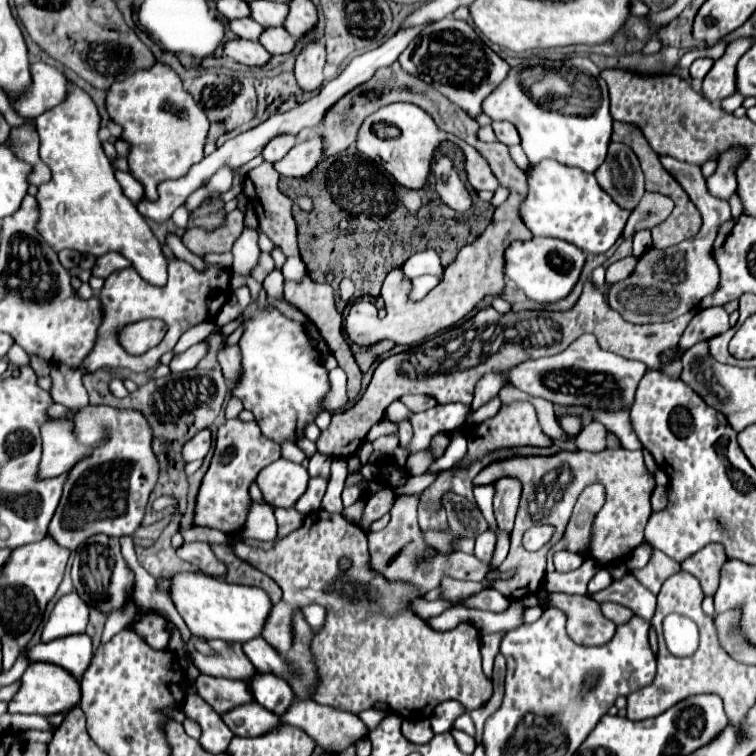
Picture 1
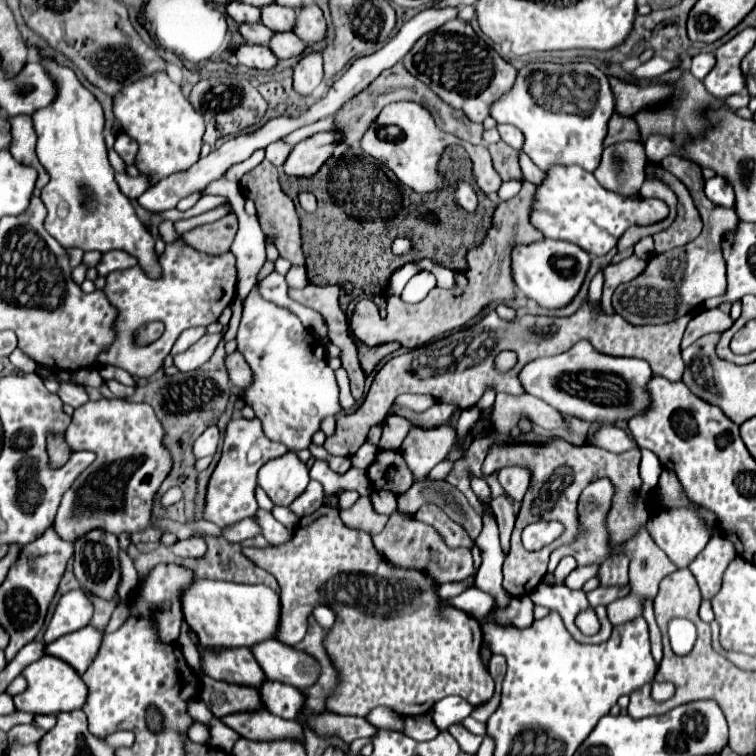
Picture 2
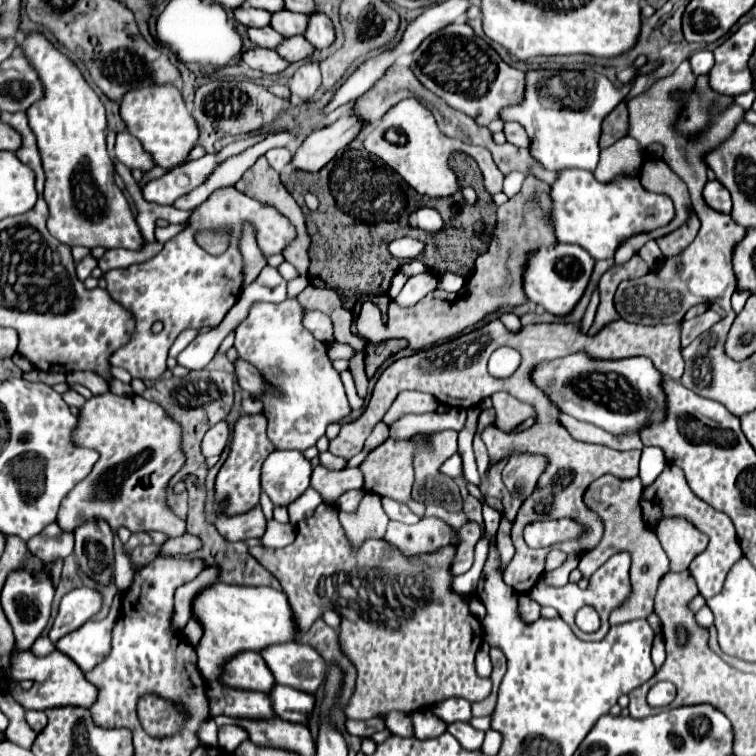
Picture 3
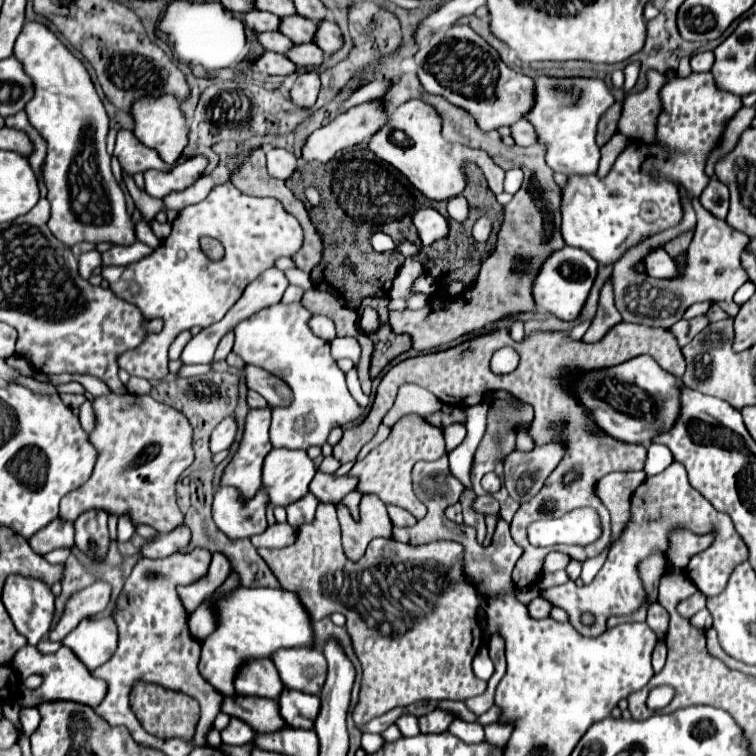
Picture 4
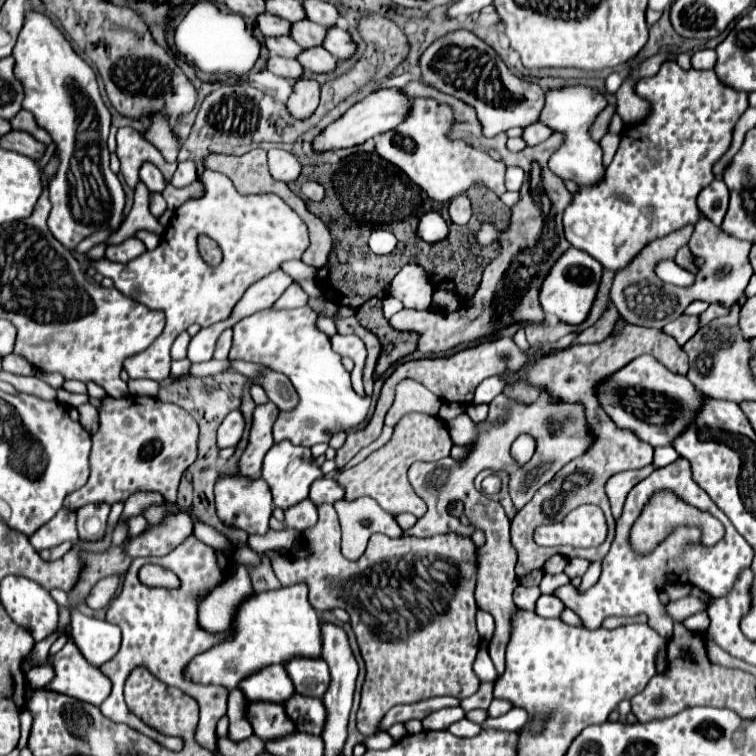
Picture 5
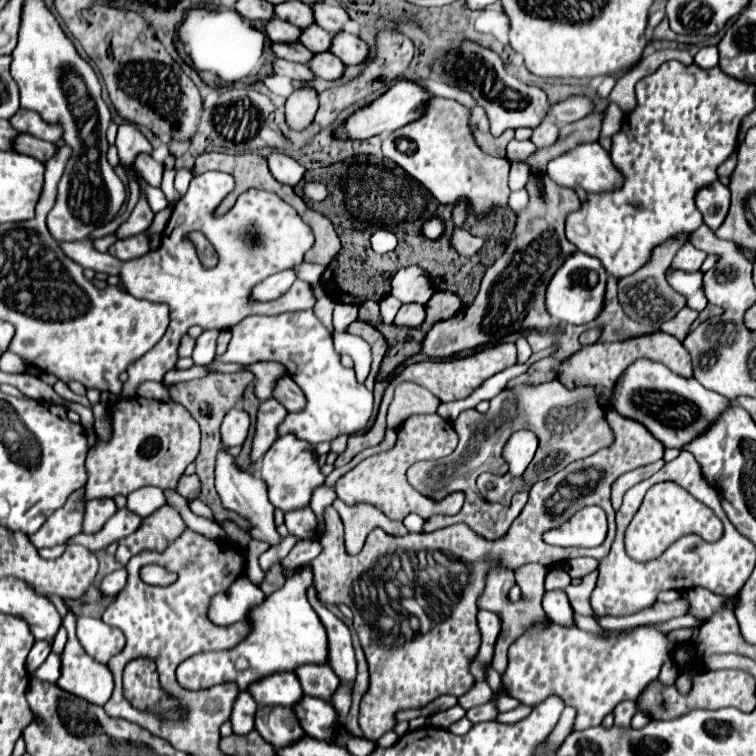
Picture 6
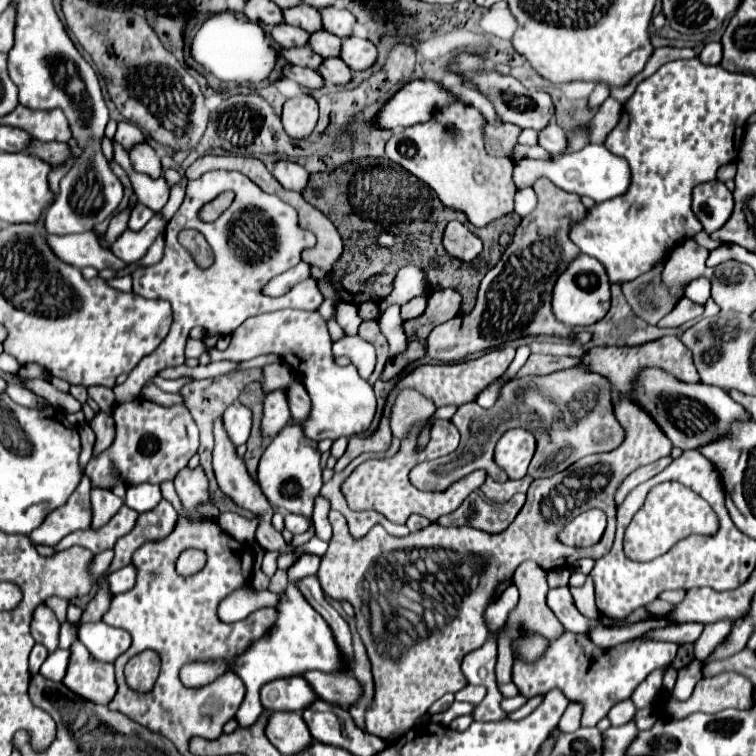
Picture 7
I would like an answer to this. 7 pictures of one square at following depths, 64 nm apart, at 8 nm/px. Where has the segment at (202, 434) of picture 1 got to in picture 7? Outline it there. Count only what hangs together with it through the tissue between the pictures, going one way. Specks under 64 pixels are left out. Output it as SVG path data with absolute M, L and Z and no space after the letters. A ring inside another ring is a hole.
M232 404L224 412L224 426L228 430L230 440L240 446L248 440L250 428L252 428L252 412L244 404Z

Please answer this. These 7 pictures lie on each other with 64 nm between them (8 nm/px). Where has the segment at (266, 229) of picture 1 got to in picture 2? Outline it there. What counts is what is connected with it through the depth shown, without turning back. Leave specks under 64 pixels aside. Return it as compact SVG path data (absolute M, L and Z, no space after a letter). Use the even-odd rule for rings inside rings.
M262 160L254 170L250 170L248 174L242 176L240 180L240 192L244 196L248 196L250 200L254 200L256 204L256 210L258 210L258 216L260 216L260 224L262 224L262 230L266 234L272 234L274 240L276 240L276 248L280 250L280 256L290 260L294 266L304 266L306 260L304 260L304 252L302 252L302 238L300 238L300 218L296 214L296 206L292 202L290 196L286 196L280 188L280 182L278 182L278 172L276 168L268 162L268 160Z

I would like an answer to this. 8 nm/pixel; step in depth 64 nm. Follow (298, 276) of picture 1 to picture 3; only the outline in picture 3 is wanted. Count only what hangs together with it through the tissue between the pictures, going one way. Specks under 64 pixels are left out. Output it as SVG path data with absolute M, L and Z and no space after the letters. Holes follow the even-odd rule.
M300 276L292 282L288 282L288 298L296 298L304 288L308 286L308 278L306 276Z

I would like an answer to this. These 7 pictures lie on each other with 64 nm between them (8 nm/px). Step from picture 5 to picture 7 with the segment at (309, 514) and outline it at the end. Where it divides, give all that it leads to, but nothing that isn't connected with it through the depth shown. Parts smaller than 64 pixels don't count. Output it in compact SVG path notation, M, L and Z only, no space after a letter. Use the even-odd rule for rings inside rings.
M286 514L284 520L286 520L286 530L290 530L292 534L302 534L302 532L306 532L310 528L308 518L298 516L298 514Z

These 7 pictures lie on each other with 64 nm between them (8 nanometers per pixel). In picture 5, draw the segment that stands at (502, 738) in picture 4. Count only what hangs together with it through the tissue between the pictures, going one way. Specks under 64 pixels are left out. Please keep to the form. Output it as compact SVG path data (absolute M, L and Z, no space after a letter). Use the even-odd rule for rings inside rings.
M512 708L508 714L498 716L498 718L488 718L482 726L486 728L496 728L496 730L520 730L522 724L528 720L528 712L524 708Z

